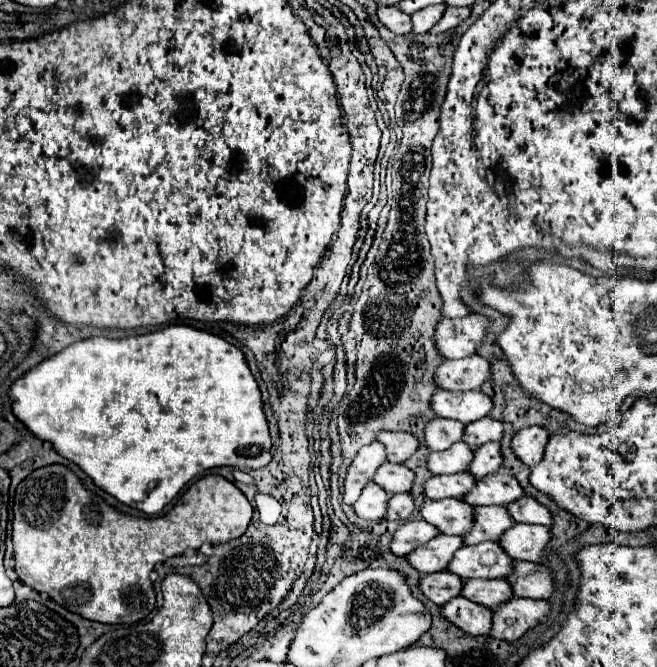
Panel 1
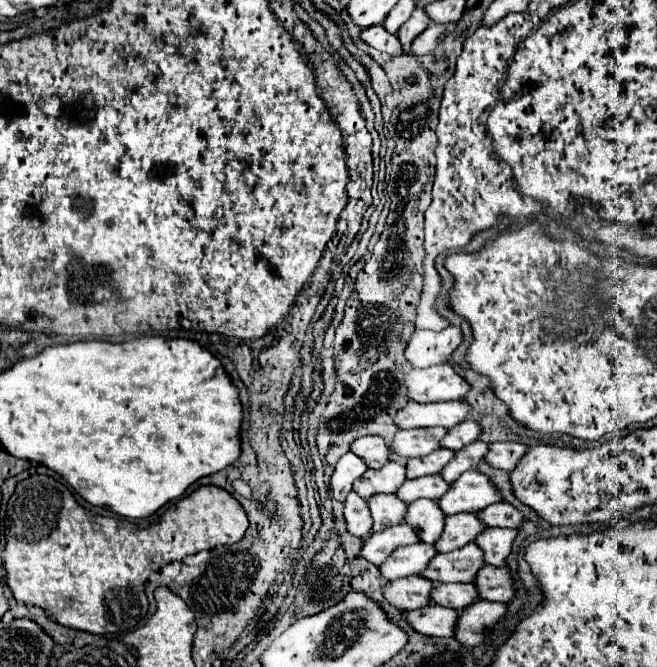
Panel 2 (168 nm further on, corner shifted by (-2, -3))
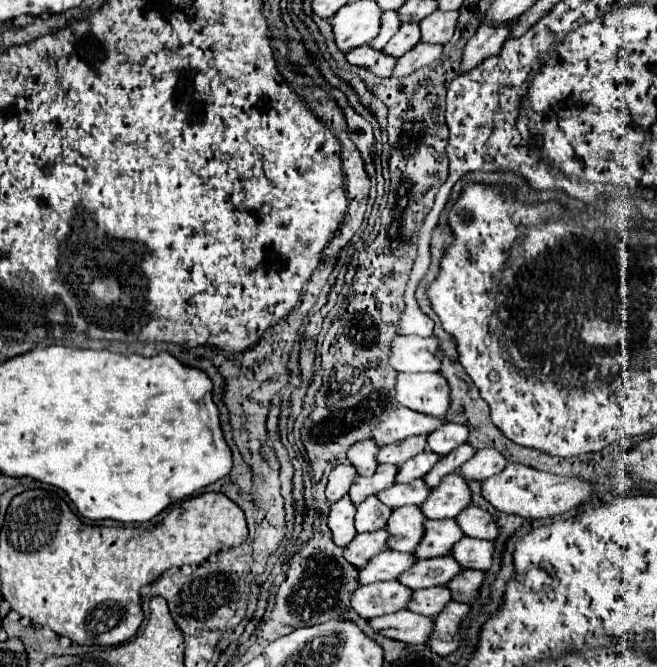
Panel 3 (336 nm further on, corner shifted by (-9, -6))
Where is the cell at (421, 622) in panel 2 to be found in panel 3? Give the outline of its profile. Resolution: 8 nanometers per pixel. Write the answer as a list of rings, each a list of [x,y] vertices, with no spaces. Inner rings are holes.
[[[410,610],[370,618],[368,624],[382,636],[404,644],[426,644],[426,634],[430,634],[430,618]]]

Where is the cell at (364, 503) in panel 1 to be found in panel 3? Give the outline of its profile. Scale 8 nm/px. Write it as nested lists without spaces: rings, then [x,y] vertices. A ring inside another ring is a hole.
[[[348,496],[330,504],[328,528],[332,532],[332,542],[336,546],[344,548],[346,542],[350,542],[350,538],[354,538],[354,534],[356,534],[356,530],[354,530],[354,508],[356,506],[350,504]]]

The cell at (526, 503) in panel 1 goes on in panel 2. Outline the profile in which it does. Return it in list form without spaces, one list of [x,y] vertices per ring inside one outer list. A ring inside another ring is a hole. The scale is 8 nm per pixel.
[[[505,501],[485,507],[483,511],[479,511],[479,515],[487,523],[487,527],[521,527],[525,523],[525,515]]]

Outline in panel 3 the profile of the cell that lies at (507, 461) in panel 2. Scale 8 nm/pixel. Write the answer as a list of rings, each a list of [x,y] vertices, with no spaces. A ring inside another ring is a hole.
[[[486,448],[486,450],[476,450],[476,454],[456,472],[464,480],[486,480],[486,478],[502,472],[506,464],[508,464],[506,458],[502,458],[502,454],[498,454],[498,450]]]

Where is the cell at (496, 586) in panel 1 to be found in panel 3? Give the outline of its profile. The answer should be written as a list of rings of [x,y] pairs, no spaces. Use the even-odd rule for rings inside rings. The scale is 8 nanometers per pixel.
[[[446,586],[422,588],[414,590],[410,602],[406,604],[406,610],[434,618],[434,614],[438,614],[438,610],[442,610],[442,606],[446,606],[448,600],[450,600],[450,590],[446,590]]]

